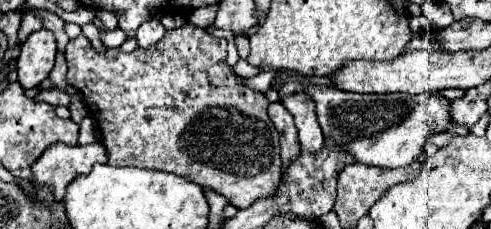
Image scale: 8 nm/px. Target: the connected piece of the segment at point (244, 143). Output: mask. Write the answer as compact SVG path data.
M185 24L185 26L177 28L177 30L165 32L165 36L157 44L157 48L147 48L147 50L137 48L131 54L125 54L119 48L113 48L113 50L107 50L105 54L97 54L91 48L89 40L81 34L69 42L69 46L65 50L65 58L67 58L67 64L69 64L69 70L67 70L69 84L75 86L83 94L87 114L91 118L95 118L99 134L103 138L103 144L105 144L105 138L107 138L107 158L109 158L107 162L111 166L137 166L137 168L147 168L147 170L173 172L177 176L189 178L191 182L195 182L195 184L199 184L203 188L211 188L211 190L223 194L237 208L249 208L255 200L275 196L275 192L277 192L277 188L281 184L281 158L279 158L279 134L277 134L273 122L267 116L269 100L265 98L265 94L243 86L237 80L237 76L233 74L233 70L227 66L227 62L225 62L225 58L227 58L227 40L225 38L213 38L205 30L201 30L201 28L193 26L193 24Z

